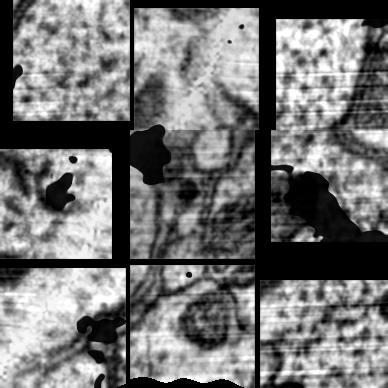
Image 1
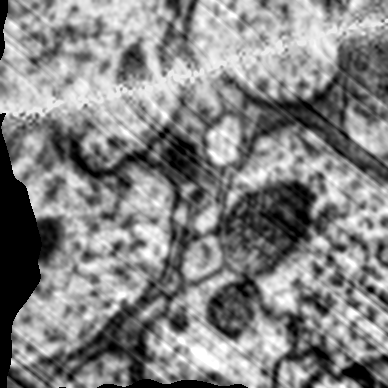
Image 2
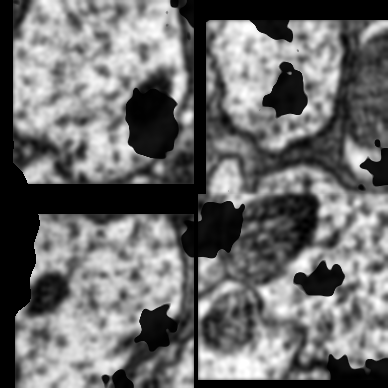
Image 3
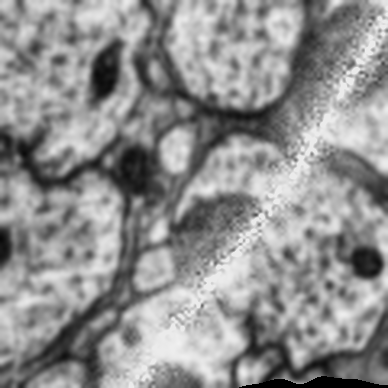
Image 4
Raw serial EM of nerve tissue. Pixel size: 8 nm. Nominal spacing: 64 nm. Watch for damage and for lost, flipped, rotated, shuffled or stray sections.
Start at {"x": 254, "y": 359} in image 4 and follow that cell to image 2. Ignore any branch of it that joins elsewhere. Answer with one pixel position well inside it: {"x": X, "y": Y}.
{"x": 294, "y": 375}

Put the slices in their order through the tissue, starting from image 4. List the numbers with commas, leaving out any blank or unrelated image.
4, 2, 1, 3

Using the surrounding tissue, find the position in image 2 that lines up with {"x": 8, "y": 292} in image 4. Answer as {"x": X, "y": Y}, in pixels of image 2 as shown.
{"x": 59, "y": 281}

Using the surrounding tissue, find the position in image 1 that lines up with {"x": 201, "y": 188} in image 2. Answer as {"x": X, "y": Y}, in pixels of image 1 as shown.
{"x": 189, "y": 189}

